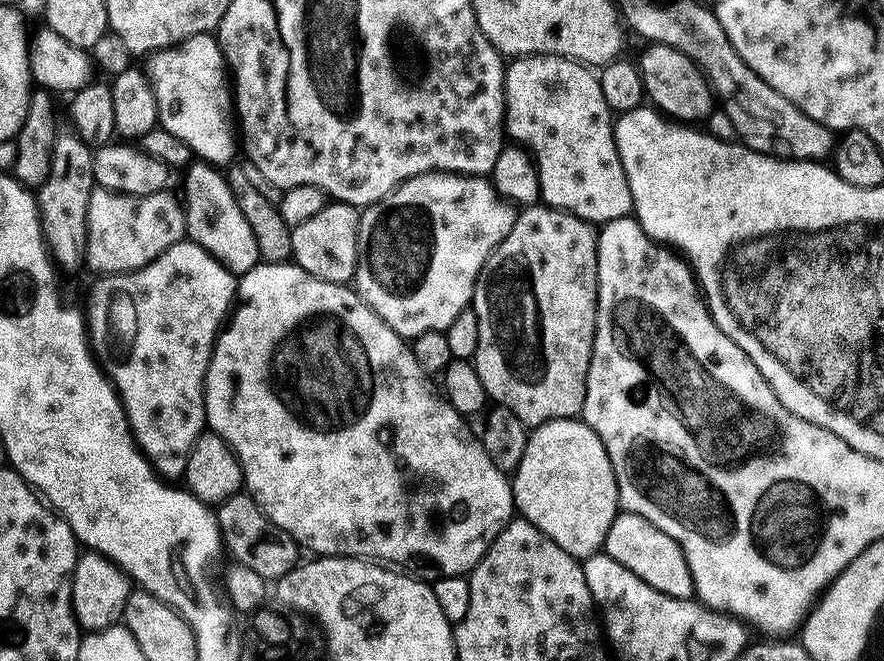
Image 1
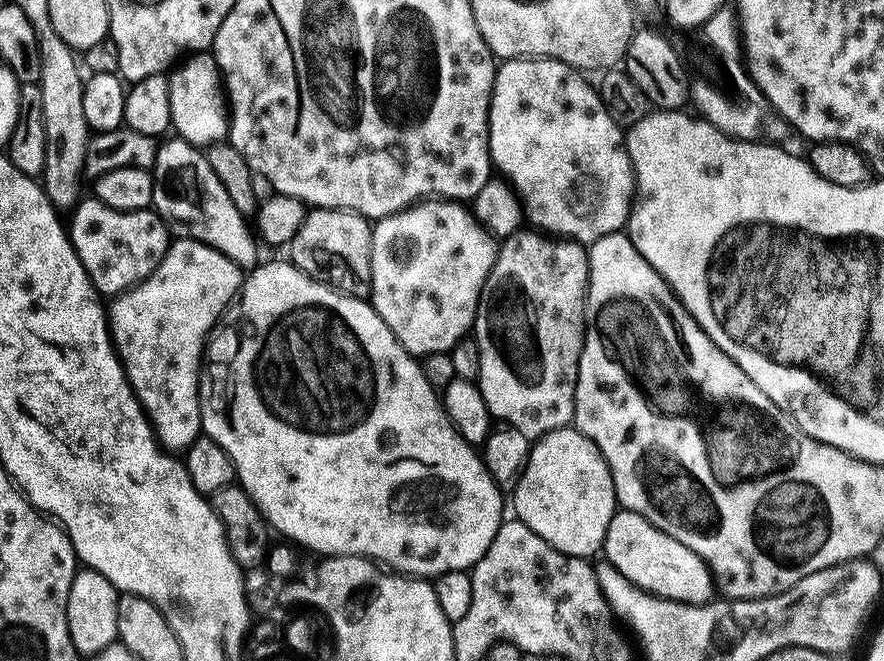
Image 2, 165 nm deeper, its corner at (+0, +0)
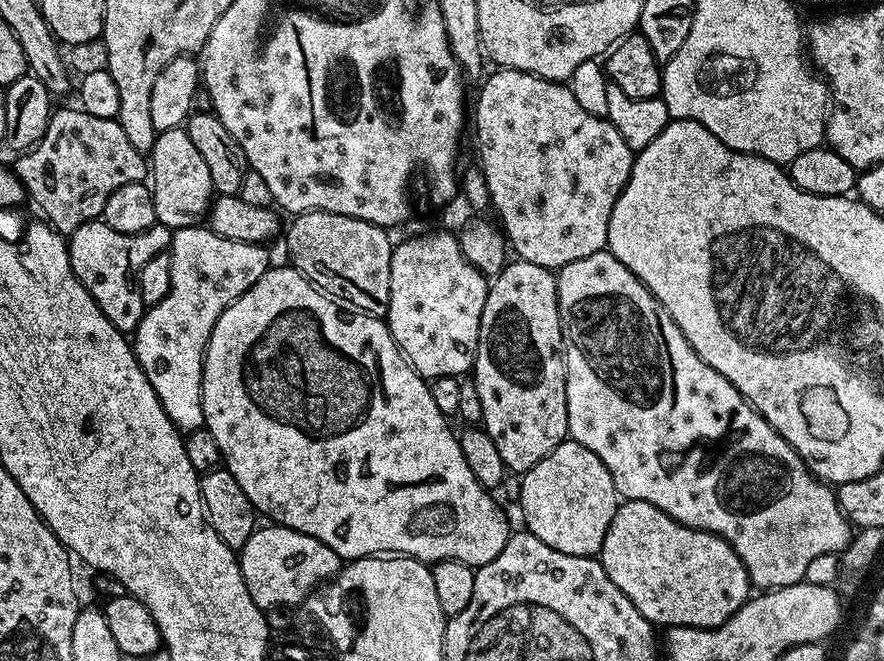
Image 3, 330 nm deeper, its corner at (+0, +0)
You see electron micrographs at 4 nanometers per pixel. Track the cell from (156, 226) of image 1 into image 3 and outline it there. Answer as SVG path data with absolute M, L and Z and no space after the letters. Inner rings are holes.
M103 219L91 220L67 237L68 257L74 274L82 286L94 298L98 310L110 318L114 327L122 333L135 333L146 311L144 296L140 293L140 280L136 275L155 258L159 252L167 253L172 243L173 229L156 223L150 230L138 234L118 234L110 230Z

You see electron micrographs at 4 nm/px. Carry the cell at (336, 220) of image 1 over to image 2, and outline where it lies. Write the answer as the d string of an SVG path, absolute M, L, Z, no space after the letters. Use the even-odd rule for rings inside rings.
M312 208L305 215L298 234L290 245L291 263L301 268L321 284L345 294L364 294L372 287L370 274L370 242L372 224L367 216L348 212L344 208Z

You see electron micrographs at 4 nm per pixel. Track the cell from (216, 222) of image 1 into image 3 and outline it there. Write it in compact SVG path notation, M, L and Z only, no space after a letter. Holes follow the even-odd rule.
M183 127L171 128L157 135L150 153L150 187L158 224L173 230L190 228L207 217L214 199L210 170Z

